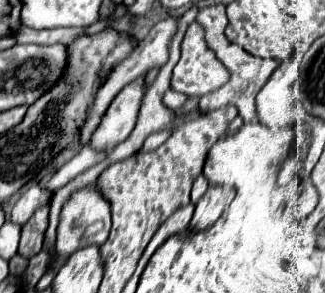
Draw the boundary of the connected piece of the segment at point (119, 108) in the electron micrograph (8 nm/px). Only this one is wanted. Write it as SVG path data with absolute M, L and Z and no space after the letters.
M145 76L133 80L115 96L107 114L103 116L103 122L99 124L97 132L91 138L91 148L111 152L117 144L121 144L135 128L143 96L145 96Z

